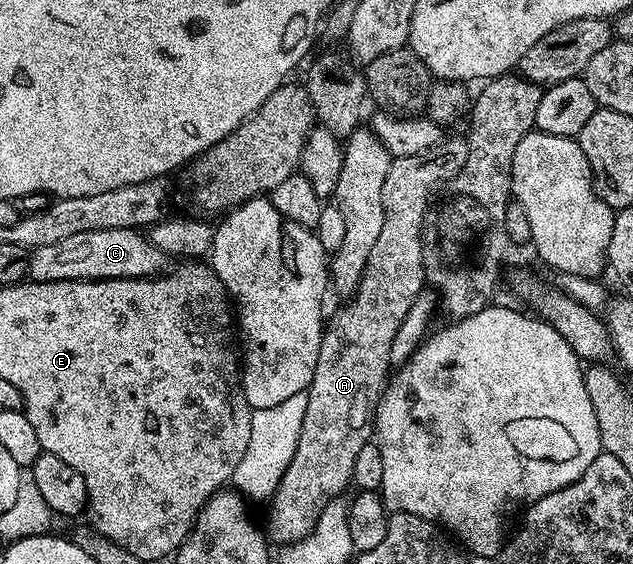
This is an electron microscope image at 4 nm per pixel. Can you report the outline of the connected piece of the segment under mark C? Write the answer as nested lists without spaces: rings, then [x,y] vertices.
[[[133,227],[128,229],[92,229],[88,233],[76,233],[55,241],[52,245],[40,245],[28,255],[28,275],[35,283],[55,283],[69,279],[148,279],[165,270],[168,263],[163,251],[156,249],[149,238]]]

